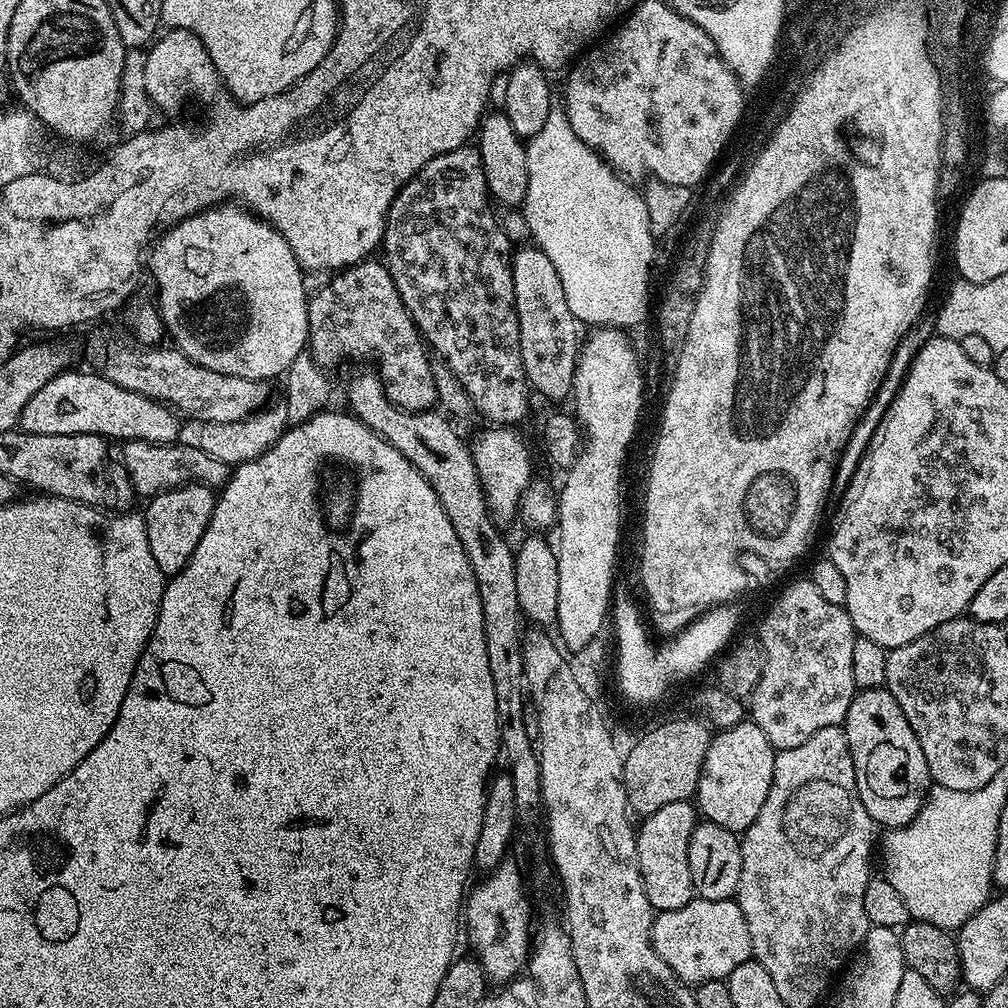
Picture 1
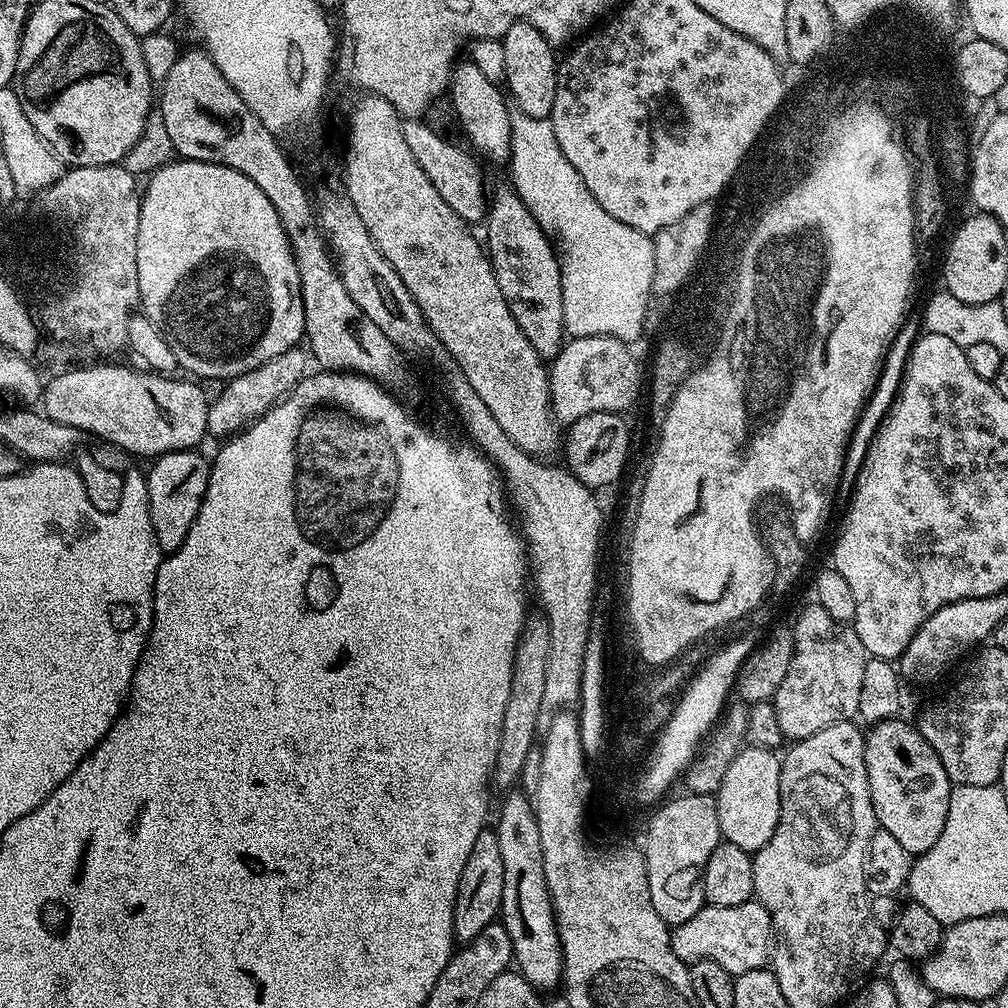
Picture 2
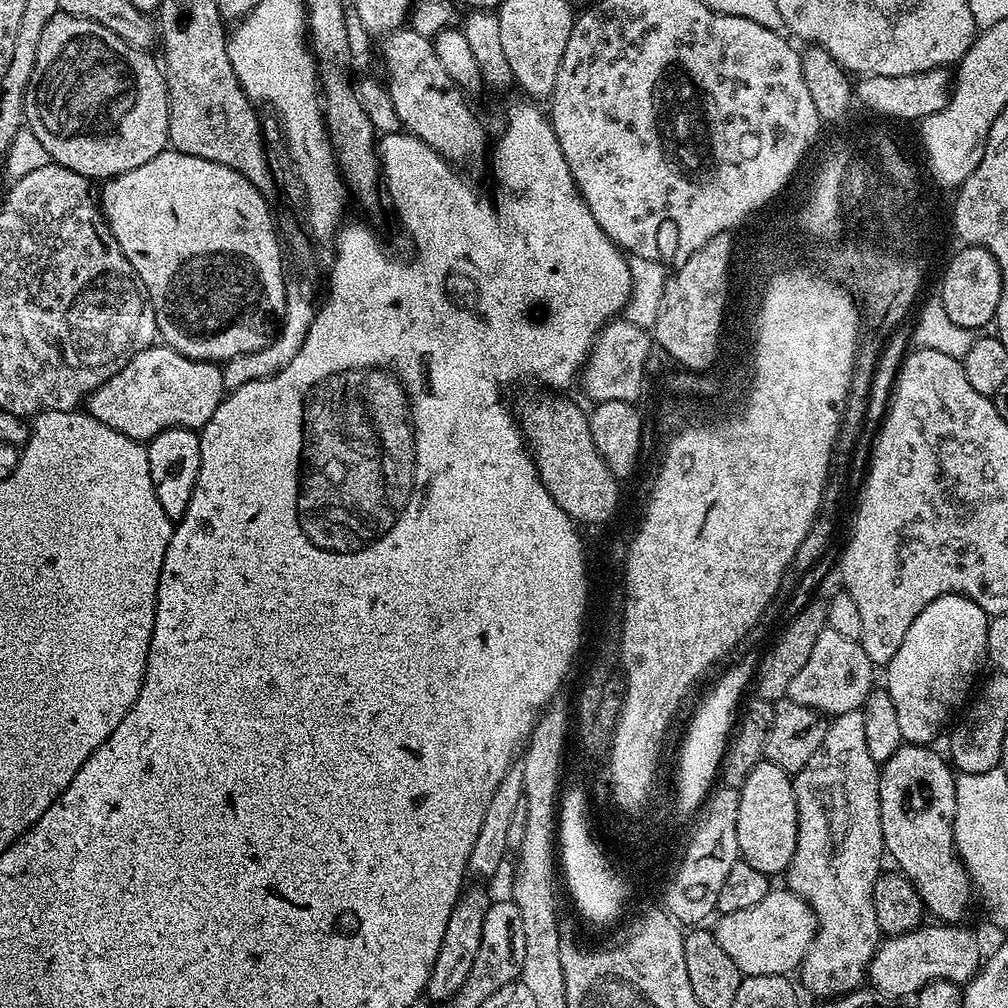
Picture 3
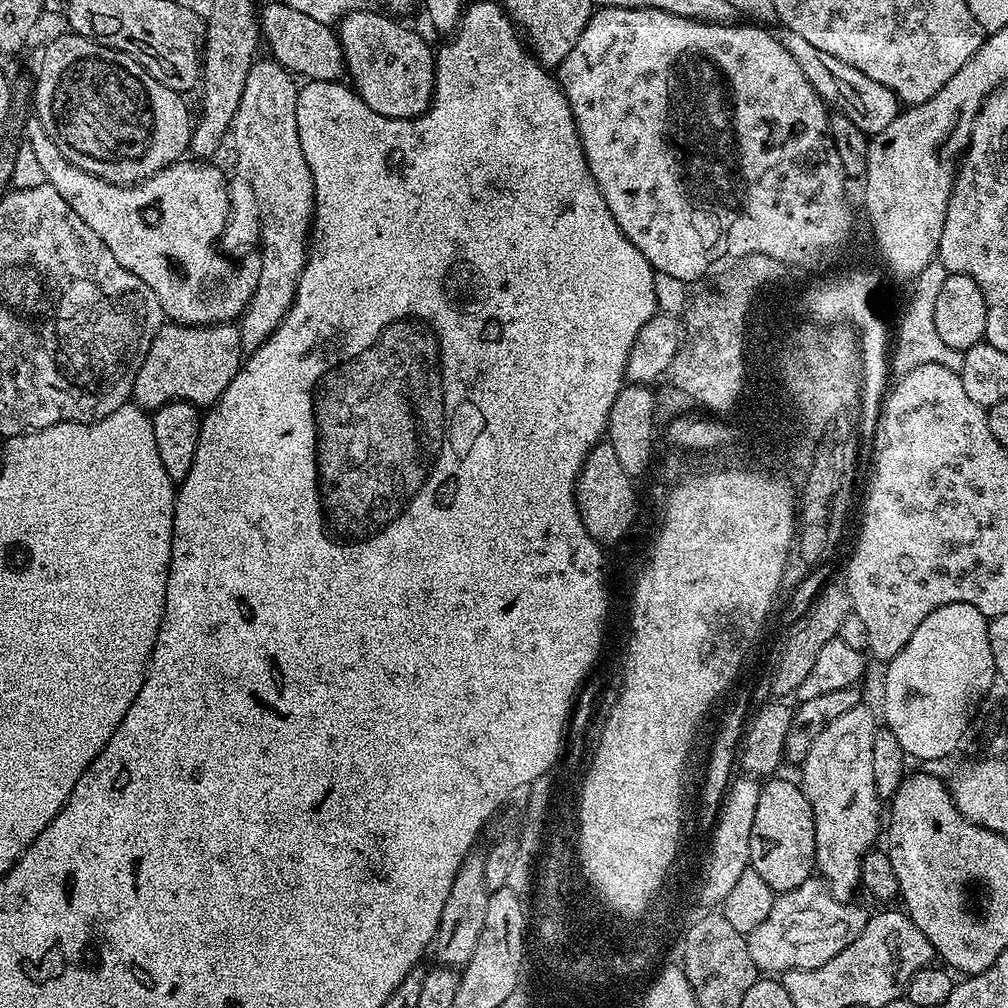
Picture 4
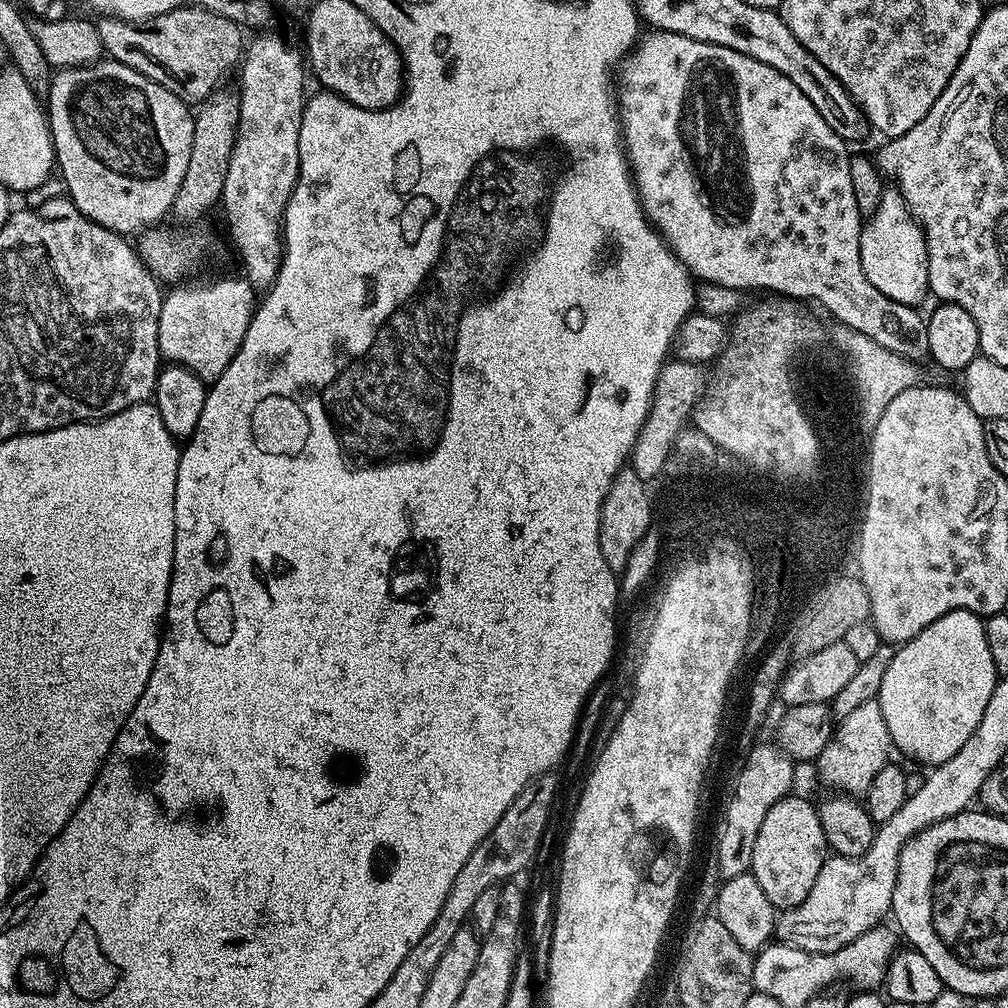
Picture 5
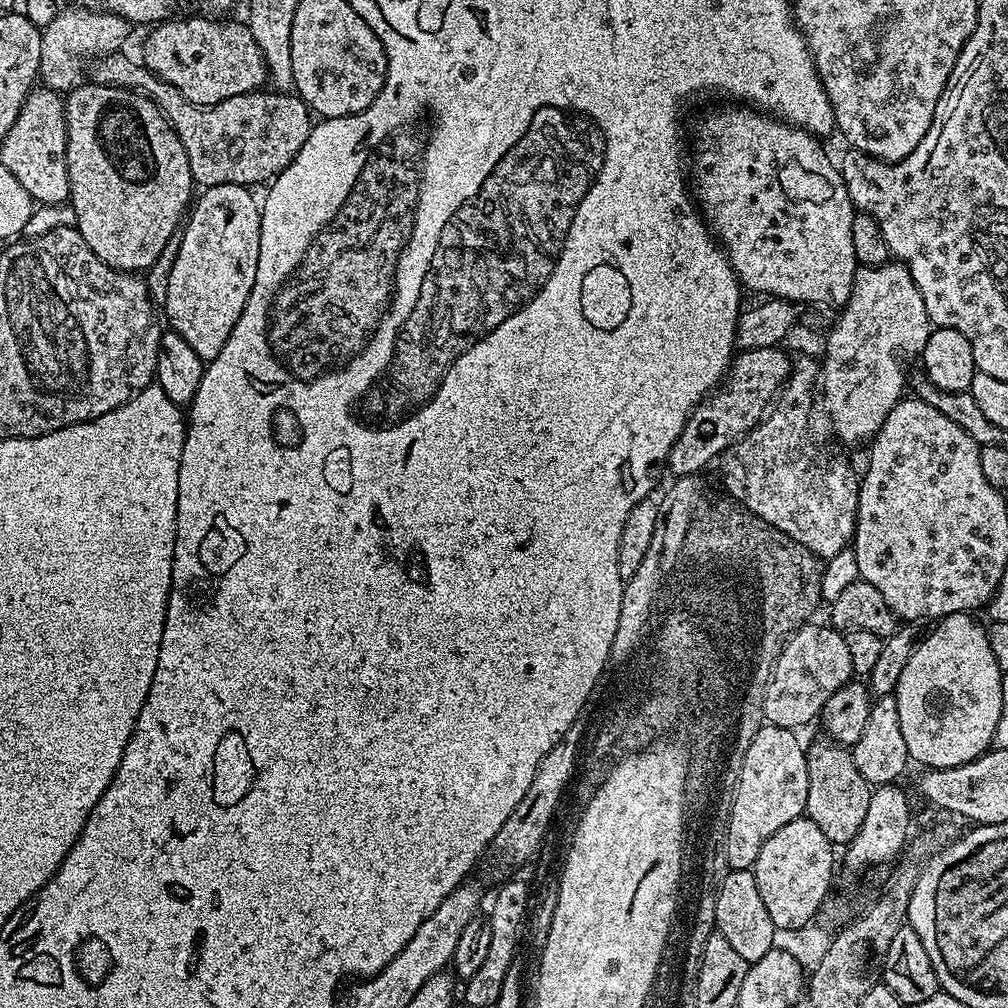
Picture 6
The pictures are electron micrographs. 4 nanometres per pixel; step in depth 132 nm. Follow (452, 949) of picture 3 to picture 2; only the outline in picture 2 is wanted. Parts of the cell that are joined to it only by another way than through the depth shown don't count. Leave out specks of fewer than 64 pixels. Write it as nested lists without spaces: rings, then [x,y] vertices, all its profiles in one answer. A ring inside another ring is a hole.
[[[485,826],[474,841],[470,855],[466,857],[466,866],[462,869],[462,878],[458,878],[458,894],[454,898],[454,918],[452,934],[457,941],[467,942],[478,938],[488,924],[500,915],[502,906],[502,853],[498,838],[491,827]]]

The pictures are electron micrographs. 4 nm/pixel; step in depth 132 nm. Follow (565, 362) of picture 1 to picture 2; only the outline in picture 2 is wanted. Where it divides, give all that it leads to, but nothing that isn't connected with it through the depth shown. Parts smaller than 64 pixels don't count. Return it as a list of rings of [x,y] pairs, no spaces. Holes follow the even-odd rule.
[[[508,186],[498,189],[493,196],[491,193],[486,208],[487,224],[486,251],[502,290],[502,298],[506,298],[514,322],[518,322],[522,334],[526,334],[530,346],[534,346],[541,360],[551,362],[564,347],[566,333],[560,281],[562,269],[549,233],[540,227],[534,214],[530,214],[520,195]]]

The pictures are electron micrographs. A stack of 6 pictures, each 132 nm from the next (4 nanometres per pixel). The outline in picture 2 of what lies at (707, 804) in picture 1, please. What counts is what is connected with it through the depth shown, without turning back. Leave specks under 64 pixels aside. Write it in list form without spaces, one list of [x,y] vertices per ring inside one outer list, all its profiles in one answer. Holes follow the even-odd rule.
[[[745,746],[730,762],[726,778],[716,791],[718,826],[727,843],[754,854],[774,835],[780,813],[780,761],[781,757],[771,748]]]

